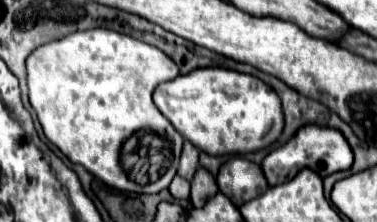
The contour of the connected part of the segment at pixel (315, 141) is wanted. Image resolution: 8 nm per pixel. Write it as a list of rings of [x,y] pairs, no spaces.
[[[303,126],[301,130],[297,130],[297,134],[287,144],[283,144],[281,148],[267,154],[267,158],[263,160],[261,166],[265,170],[265,178],[269,178],[269,186],[277,186],[277,184],[283,184],[283,182],[289,182],[291,178],[295,178],[297,172],[303,168],[311,168],[319,176],[325,178],[333,172],[349,170],[351,164],[353,164],[351,146],[349,146],[347,138],[337,128]]]

